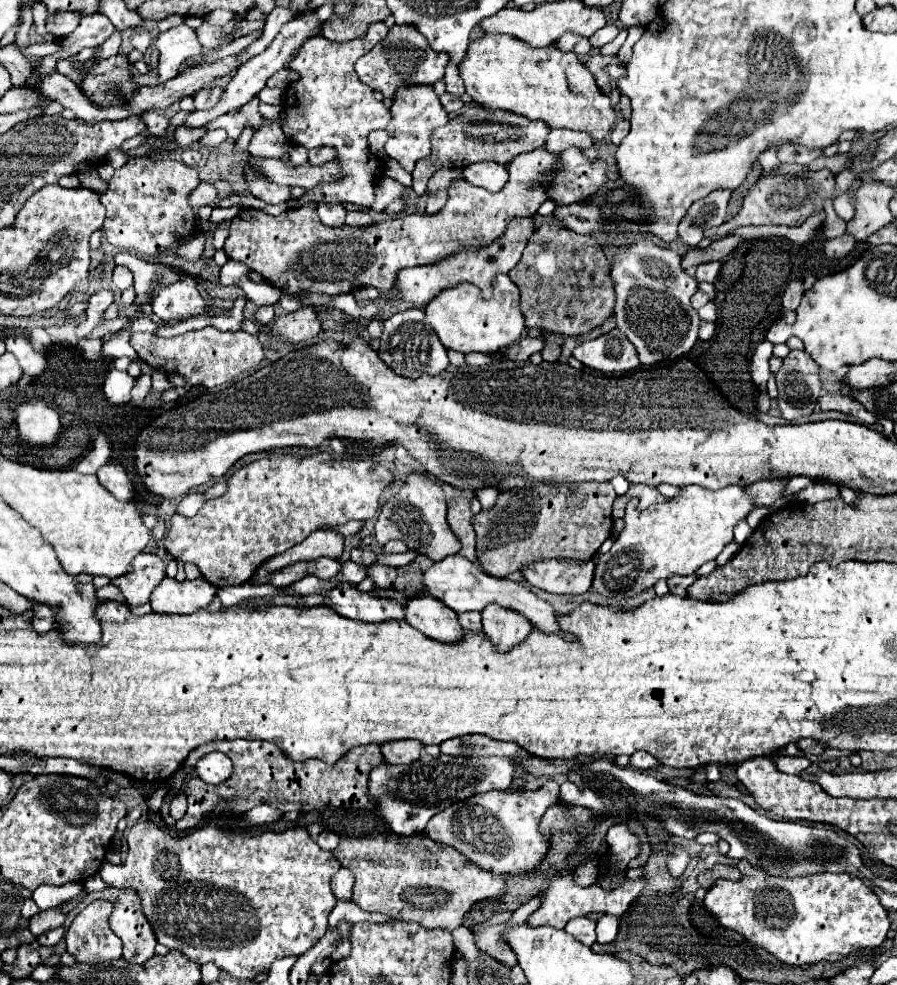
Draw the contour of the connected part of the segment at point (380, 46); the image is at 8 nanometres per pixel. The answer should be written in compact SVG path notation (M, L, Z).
M395 25L389 35L377 43L367 55L363 55L355 63L355 71L359 75L359 81L373 87L375 91L381 91L385 97L393 99L395 91L403 85L435 85L443 79L445 67L447 67L447 55L431 51L427 39L419 35L413 27Z

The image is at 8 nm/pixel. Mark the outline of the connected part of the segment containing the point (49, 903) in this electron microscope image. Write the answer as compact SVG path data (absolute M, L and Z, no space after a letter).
M67 883L61 887L53 887L53 885L41 885L33 891L33 901L37 903L37 907L43 909L53 909L61 903L67 903L69 899L73 899L79 891L83 889L81 883Z

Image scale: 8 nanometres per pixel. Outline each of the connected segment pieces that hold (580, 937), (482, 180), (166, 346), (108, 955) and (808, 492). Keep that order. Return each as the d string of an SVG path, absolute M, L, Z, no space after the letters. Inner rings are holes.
M577 917L577 919L571 919L565 927L565 931L569 935L573 935L577 941L581 941L583 945L591 947L595 943L595 923L587 917Z
M491 161L473 163L473 165L465 167L463 173L465 173L467 183L471 183L475 187L483 187L487 191L499 191L499 189L503 189L505 181L509 179L509 173L507 173L505 165L491 163Z
M205 327L201 331L189 331L171 339L161 339L153 333L133 333L131 345L137 351L139 359L149 363L153 369L163 369L169 373L179 373L185 377L185 387L217 387L233 377L245 373L247 369L255 367L263 359L263 347L257 337L245 331L219 331L215 327Z
M97 899L87 905L65 933L67 953L77 961L97 963L121 957L119 937L111 931L107 919L113 911L111 901Z
M811 483L803 491L799 491L795 497L799 501L807 503L807 505L815 505L819 501L837 499L839 497L839 487L837 485L831 485L831 483Z

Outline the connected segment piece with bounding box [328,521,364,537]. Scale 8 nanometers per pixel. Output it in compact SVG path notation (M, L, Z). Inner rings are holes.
M349 521L343 525L335 526L335 527L329 527L329 530L335 531L339 534L342 534L343 536L350 536L354 535L359 530L361 530L364 526L364 523L360 521Z

